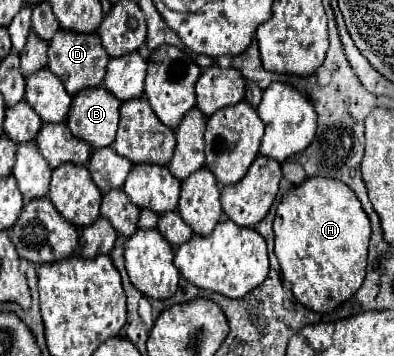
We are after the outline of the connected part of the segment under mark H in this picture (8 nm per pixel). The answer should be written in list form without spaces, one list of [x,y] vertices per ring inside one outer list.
[[[310,177],[280,201],[274,219],[274,251],[284,281],[308,309],[330,313],[362,285],[368,259],[370,219],[354,191],[326,177]]]

